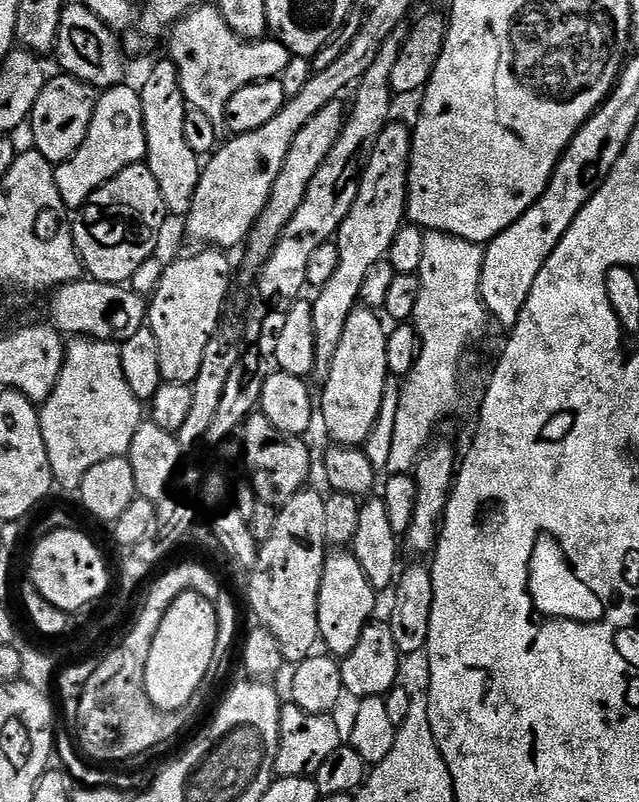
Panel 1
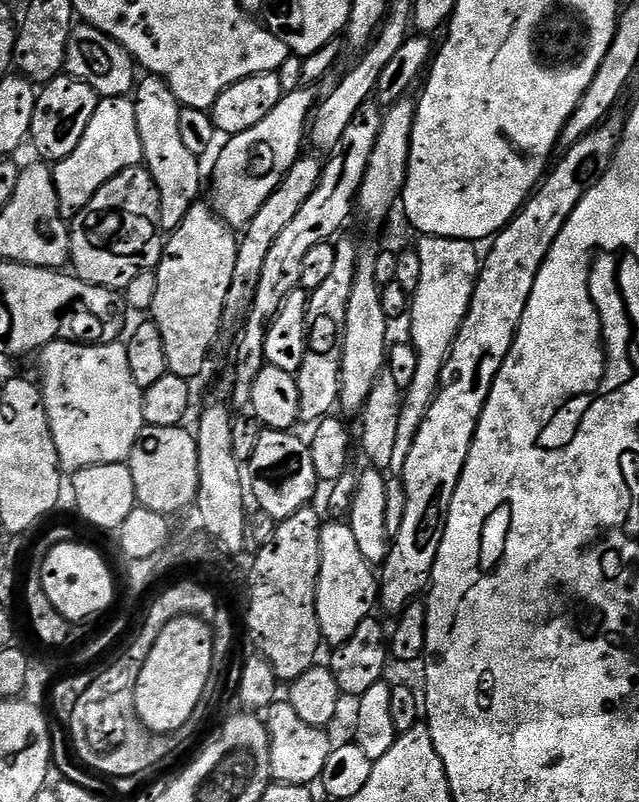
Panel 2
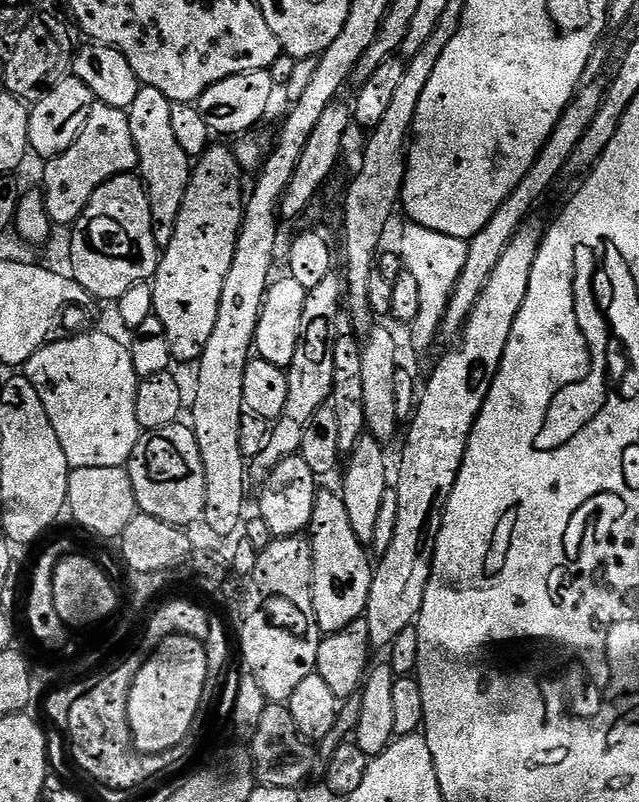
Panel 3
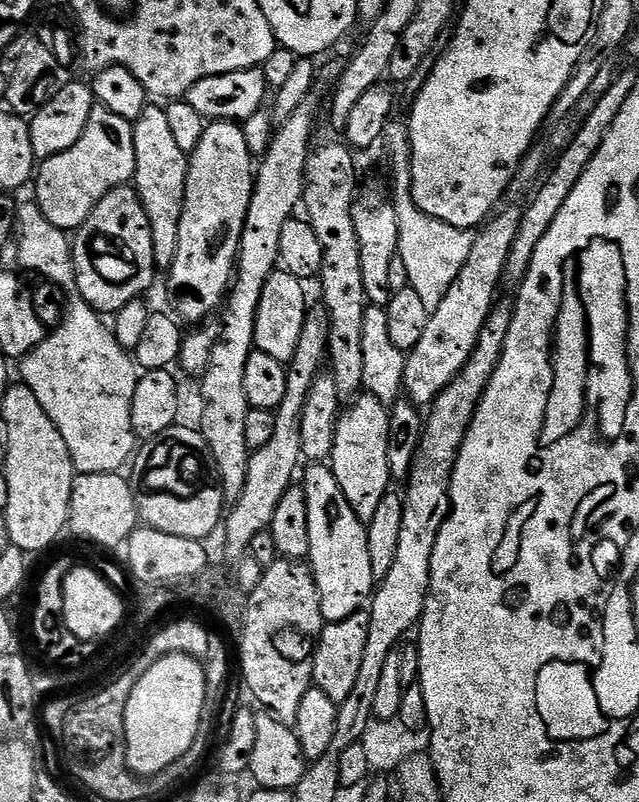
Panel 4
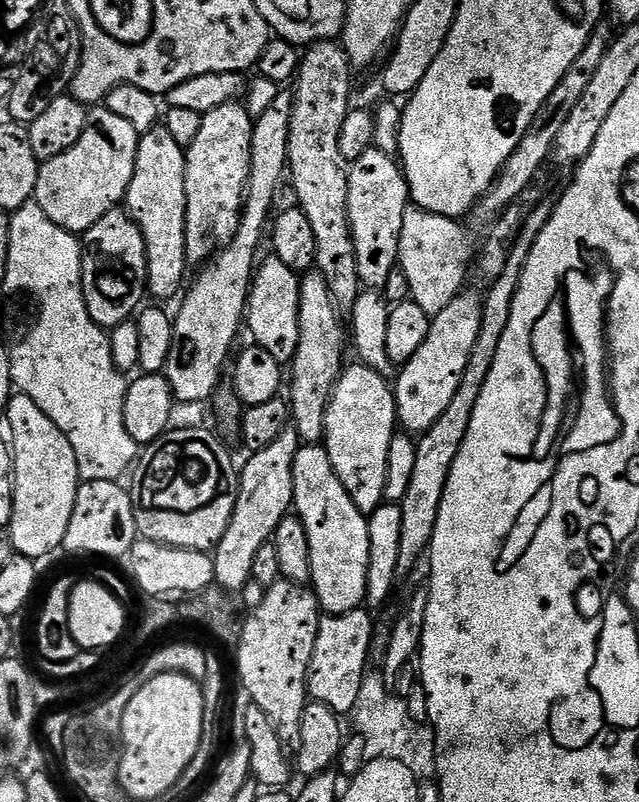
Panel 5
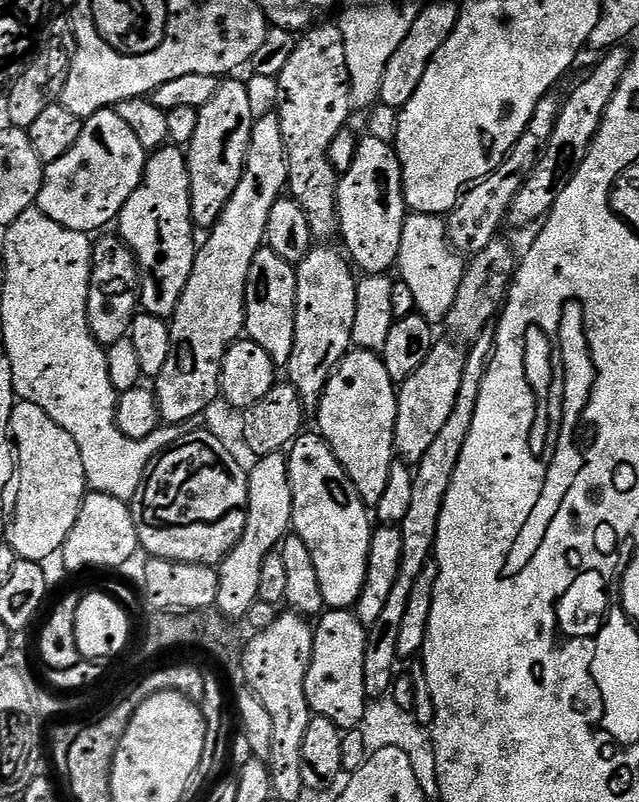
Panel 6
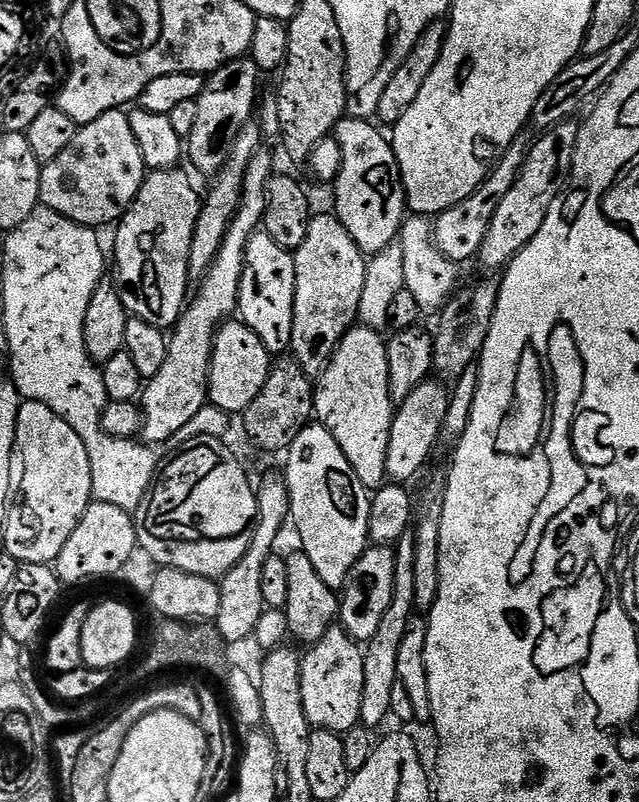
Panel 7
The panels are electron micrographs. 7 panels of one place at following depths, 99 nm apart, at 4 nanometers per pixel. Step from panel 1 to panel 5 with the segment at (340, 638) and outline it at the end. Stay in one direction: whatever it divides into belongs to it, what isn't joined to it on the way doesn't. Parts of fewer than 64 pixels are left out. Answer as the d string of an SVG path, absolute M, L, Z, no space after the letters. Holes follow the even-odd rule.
M305 444L296 451L294 458L294 494L292 495L295 515L306 526L306 538L310 538L311 587L320 603L321 613L337 616L361 607L368 594L368 563L370 562L370 530L368 517L354 506L346 486L338 482L334 466L330 466L328 452L320 444Z

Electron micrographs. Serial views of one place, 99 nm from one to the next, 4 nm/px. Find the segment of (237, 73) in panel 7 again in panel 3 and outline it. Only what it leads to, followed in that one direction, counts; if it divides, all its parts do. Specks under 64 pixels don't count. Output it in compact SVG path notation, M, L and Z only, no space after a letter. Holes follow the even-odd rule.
M216 142L209 147L203 156L195 161L192 177L186 186L186 198L182 198L182 210L178 210L178 222L174 226L174 238L170 238L170 242L163 249L160 257L160 264L156 268L156 274L152 277L150 283L154 290L154 314L162 322L162 326L166 326L166 336L170 338L170 350L172 351L173 361L184 364L195 365L200 359L200 355L206 350L206 342L210 342L210 334L214 334L214 324L218 322L218 308L222 302L222 286L226 283L226 274L230 274L230 262L234 262L234 250L238 246L238 238L242 230L242 222L244 221L244 205L246 203L246 188L243 188L246 173L241 168L235 151L231 147L228 148L224 142Z

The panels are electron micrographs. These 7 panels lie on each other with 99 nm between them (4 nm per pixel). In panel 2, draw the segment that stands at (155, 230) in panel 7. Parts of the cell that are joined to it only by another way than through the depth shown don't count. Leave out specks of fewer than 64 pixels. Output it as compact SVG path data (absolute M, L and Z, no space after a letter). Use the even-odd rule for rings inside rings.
M145 75L134 89L136 113L138 114L138 138L142 138L144 151L143 163L158 186L160 199L160 226L165 233L172 233L190 214L190 206L201 199L200 196L200 164L201 157L190 154L182 142L182 134L178 131L181 102L170 90L170 86L161 76Z

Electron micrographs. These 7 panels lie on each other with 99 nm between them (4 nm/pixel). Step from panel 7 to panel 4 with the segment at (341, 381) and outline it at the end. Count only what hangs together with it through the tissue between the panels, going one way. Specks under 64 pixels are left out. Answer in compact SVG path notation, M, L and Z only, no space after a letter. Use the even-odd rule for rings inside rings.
M360 394L341 411L340 420L336 424L330 467L334 478L338 478L338 486L342 486L342 494L346 494L346 502L350 502L350 510L358 514L365 526L370 518L374 518L378 505L393 483L390 458L386 458L386 449L390 443L389 415L389 409L378 398Z

